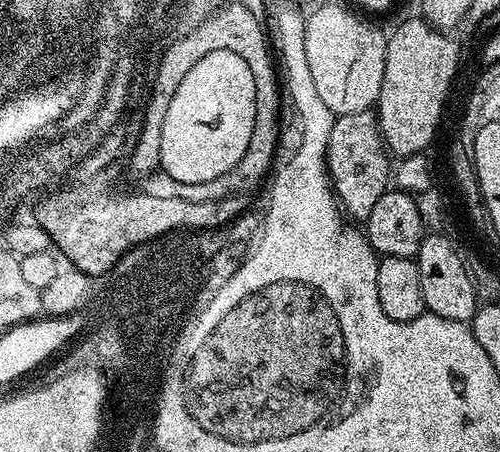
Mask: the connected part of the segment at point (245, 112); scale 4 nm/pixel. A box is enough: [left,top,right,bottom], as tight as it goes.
[159,49,255,185]

